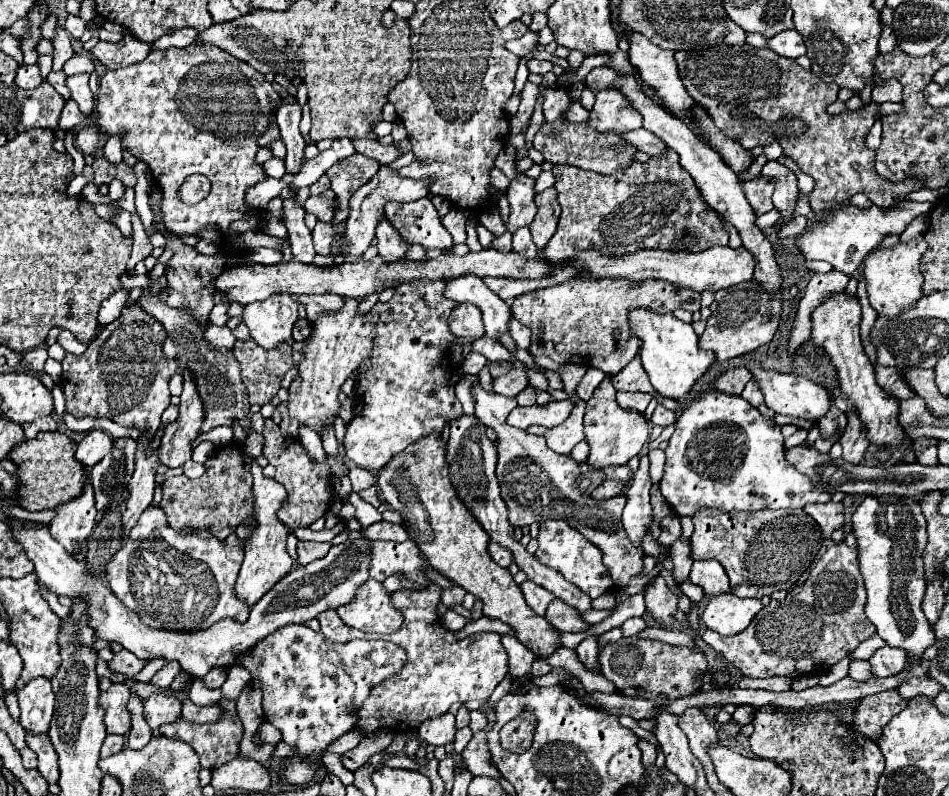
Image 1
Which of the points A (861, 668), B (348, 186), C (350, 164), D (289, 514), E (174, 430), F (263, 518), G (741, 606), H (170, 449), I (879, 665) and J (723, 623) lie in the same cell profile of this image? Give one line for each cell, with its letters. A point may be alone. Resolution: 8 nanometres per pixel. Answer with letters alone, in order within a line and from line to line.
A
B C
D
E H
F
G J
I

